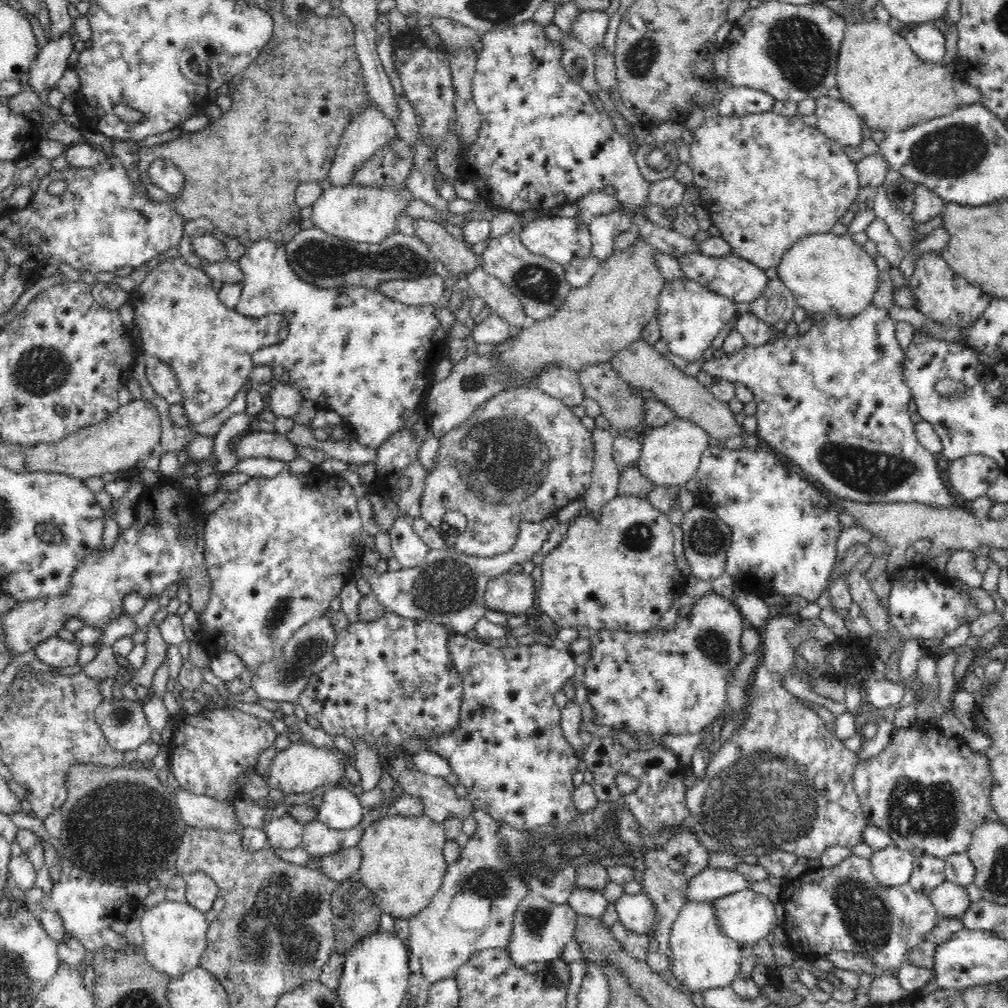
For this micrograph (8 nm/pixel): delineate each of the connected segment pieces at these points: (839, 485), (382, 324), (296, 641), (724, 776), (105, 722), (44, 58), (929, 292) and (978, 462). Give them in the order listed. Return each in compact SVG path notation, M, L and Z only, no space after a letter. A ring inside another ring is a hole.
M874 305L866 308L854 318L826 317L816 321L811 328L802 335L786 337L777 340L774 344L766 343L762 346L746 345L742 351L734 355L725 355L723 358L712 359L704 362L700 370L709 374L714 379L724 379L727 381L741 382L745 384L754 395L754 402L757 405L755 414L757 422L757 438L763 445L769 447L780 457L789 461L805 478L820 486L828 495L838 495L839 497L856 502L866 503L916 503L926 506L939 506L946 508L954 504L954 496L938 470L938 461L934 458L934 453L926 450L918 441L914 432L914 423L910 421L908 413L908 402L911 400L911 392L904 384L901 372L906 354L900 351L900 346L896 336L897 323L890 318L889 313Z
M262 239L247 246L245 253L237 260L237 265L240 267L243 289L241 292L240 302L236 305L235 311L242 316L248 318L260 318L270 313L283 314L288 318L288 336L284 342L268 345L267 347L256 350L253 354L254 366L260 363L268 363L270 367L282 364L284 369L291 372L292 383L296 383L303 397L309 401L314 401L319 408L330 408L340 414L344 422L355 429L356 439L360 444L375 449L389 434L396 432L400 427L403 427L408 420L408 416L412 414L414 409L420 404L422 394L433 382L433 369L438 366L438 362L442 361L445 356L447 347L444 344L444 331L440 327L438 316L435 310L437 307L431 304L421 304L418 306L404 304L403 302L396 302L384 296L381 292L376 292L366 286L344 286L344 288L332 288L330 290L322 290L317 286L306 284L300 280L296 273L289 265L285 245L273 240Z
M328 616L316 618L304 624L296 635L286 644L282 656L276 662L264 664L258 672L252 673L251 688L258 693L262 700L270 700L276 703L292 702L299 700L302 690L308 684L308 677L315 672L320 672L333 659L333 646L336 632L332 620Z
M777 614L773 618L770 617L761 634L761 643L763 644L765 650L763 651L762 664L758 669L756 669L754 686L752 686L752 689L750 689L750 692L748 693L748 698L752 698L750 700L750 706L747 706L744 710L746 715L743 716L740 721L739 731L734 733L734 735L732 735L727 741L722 741L713 748L710 761L708 762L705 770L706 775L704 778L697 779L696 784L691 789L687 790L686 802L688 809L690 809L688 827L690 827L691 830L693 830L693 833L699 837L699 840L704 843L704 846L710 849L710 852L728 851L731 853L738 853L741 857L746 856L746 854L756 854L756 856L760 857L775 850L788 850L791 853L796 854L797 857L806 856L809 859L820 858L821 854L828 847L834 845L842 845L850 848L851 846L854 846L854 844L863 842L862 832L866 830L865 826L869 823L868 817L866 817L864 812L862 812L859 798L857 797L855 786L853 785L853 772L856 770L856 765L860 762L858 760L857 753L846 749L842 743L842 739L837 735L828 733L826 727L824 727L822 719L820 719L818 710L810 704L811 702L805 702L804 700L798 698L798 696L794 696L794 694L786 690L786 686L784 686L784 680L786 680L788 676L796 675L794 674L794 670L797 670L796 656L798 656L800 646L802 646L804 642L808 642L808 640L812 639L822 639L826 643L833 645L838 642L836 634L834 634L830 628L824 626L818 617L802 618L798 615L792 616L788 614ZM817 771L820 776L828 776L828 774L830 774L832 778L836 778L836 780L838 780L838 782L836 782L836 786L840 786L840 796L838 796L838 798L832 798L832 794L828 794L828 790L832 790L832 786L817 786L812 783L813 773Z
M110 700L96 707L95 715L107 742L119 753L136 749L137 746L156 734L144 718L142 702Z
M68 31L61 32L41 49L34 70L31 71L29 80L31 91L40 94L47 86L57 88L64 71L71 66L68 58L74 50L72 38L73 36Z
M936 251L924 253L917 260L909 280L909 289L916 293L916 309L937 322L952 323L952 326L965 327L989 305L991 295L958 276Z
M967 454L947 468L954 490L964 499L975 499L987 492L1002 469L996 460L982 454Z

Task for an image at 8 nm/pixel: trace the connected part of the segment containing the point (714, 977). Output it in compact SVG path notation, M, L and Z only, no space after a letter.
M692 899L686 901L672 926L670 947L674 976L694 992L728 986L738 976L742 946L727 937L722 927L718 925L714 901Z

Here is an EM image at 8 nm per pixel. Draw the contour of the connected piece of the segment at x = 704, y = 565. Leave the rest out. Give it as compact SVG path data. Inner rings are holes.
M695 505L683 514L681 522L684 555L691 574L701 581L713 582L725 572L728 547L731 543L731 530L721 518L708 507Z

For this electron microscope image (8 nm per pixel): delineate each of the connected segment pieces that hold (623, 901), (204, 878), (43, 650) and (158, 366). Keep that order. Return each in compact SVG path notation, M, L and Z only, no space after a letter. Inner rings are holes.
M624 893L616 902L618 920L627 928L648 934L655 924L655 908L646 893Z
M200 870L192 871L186 880L185 899L188 903L202 913L212 909L214 900L219 896L219 888L216 881Z
M50 636L33 648L33 656L48 666L60 668L76 663L78 649L74 643Z
M145 356L145 375L148 386L154 394L170 405L181 402L181 392L173 375L171 366L162 363L158 358Z

